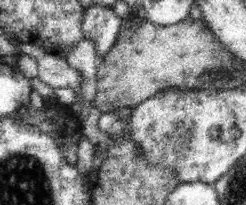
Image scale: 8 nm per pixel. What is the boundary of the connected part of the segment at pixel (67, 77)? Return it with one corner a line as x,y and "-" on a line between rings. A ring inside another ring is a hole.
27,42
20,45
20,52
29,54
38,63
38,77
48,86
55,88
71,88
78,93
82,73
78,73
67,63
64,57
60,57
59,52
46,51
40,43

